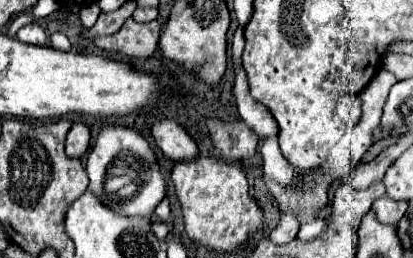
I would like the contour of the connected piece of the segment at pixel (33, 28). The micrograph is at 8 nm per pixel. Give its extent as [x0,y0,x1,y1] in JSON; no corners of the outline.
[17,23,47,45]

